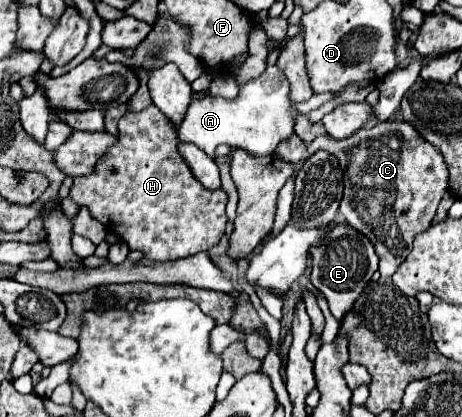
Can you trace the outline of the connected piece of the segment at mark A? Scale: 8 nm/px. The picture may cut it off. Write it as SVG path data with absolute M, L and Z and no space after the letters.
M268 66L258 78L252 78L240 84L240 94L234 100L220 96L204 96L202 100L192 100L184 122L178 132L178 140L192 142L208 156L222 144L230 148L242 148L252 156L272 156L280 142L288 140L294 134L294 120L300 116L300 110L290 98L290 82L278 66Z

